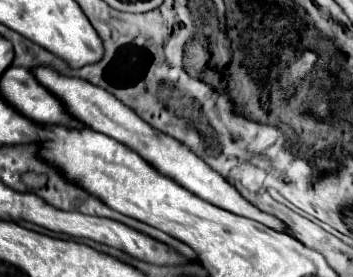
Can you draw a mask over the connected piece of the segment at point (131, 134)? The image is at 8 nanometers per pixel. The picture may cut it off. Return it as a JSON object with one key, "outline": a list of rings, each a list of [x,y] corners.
{"outline":[[[35,66],[31,72],[39,80],[39,84],[43,84],[45,88],[51,88],[51,92],[55,92],[59,96],[59,100],[63,98],[63,104],[67,104],[67,108],[71,108],[73,116],[79,116],[79,120],[83,120],[83,124],[87,124],[87,128],[107,134],[107,136],[119,140],[121,144],[129,146],[141,158],[145,158],[151,166],[155,166],[161,174],[173,178],[175,182],[179,182],[183,188],[187,188],[195,196],[199,196],[199,198],[203,198],[223,210],[229,210],[233,214],[253,218],[253,220],[257,220],[277,232],[285,232],[285,224],[281,220],[277,220],[277,218],[257,210],[253,204],[249,204],[227,180],[223,180],[223,176],[219,176],[213,168],[209,168],[203,160],[199,160],[191,150],[187,150],[185,144],[171,140],[171,136],[165,136],[163,132],[157,132],[155,128],[151,128],[131,108],[119,104],[119,100],[115,100],[115,96],[111,96],[109,92],[103,92],[103,88],[95,88],[93,84],[87,84],[85,80],[79,80],[79,78],[67,78],[59,72],[55,72],[51,66]]]}

